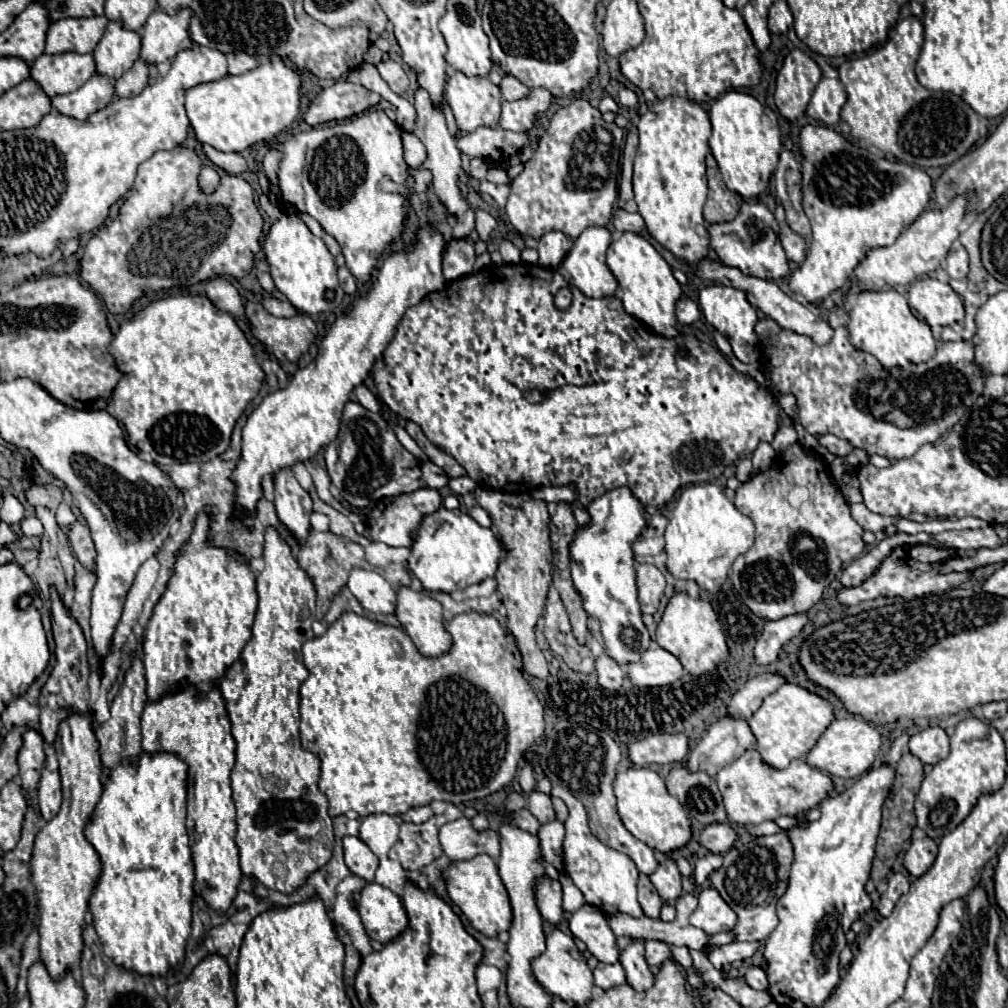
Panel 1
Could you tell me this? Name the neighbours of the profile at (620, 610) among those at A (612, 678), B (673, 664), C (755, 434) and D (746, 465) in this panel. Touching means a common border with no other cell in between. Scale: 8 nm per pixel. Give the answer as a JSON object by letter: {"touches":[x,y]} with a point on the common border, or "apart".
{"A":{"touches":[613,659]},"B":{"touches":[640,658]},"C":{"touches":[618,488]},"D":"apart"}

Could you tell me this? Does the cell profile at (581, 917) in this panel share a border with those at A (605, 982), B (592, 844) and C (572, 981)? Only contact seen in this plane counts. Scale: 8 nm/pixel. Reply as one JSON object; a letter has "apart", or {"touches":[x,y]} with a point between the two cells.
{"A":{"touches":[608,963]},"B":{"touches":[597,908]},"C":{"touches":[572,936]}}

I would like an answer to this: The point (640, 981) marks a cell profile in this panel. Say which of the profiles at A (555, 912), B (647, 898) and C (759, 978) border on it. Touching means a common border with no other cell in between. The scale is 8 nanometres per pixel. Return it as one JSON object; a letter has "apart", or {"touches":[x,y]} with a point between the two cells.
{"A":"apart","B":"apart","C":"apart"}

